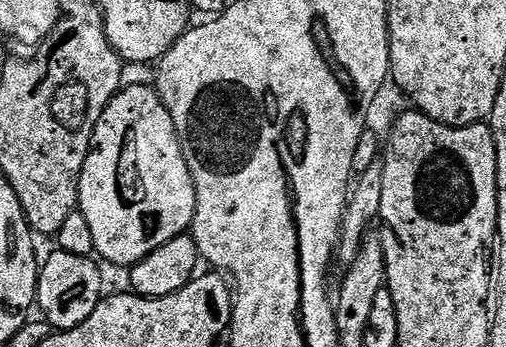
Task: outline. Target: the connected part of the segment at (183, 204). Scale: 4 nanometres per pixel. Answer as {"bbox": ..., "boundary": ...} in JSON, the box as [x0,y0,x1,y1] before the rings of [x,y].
{"bbox":[78,85,196,267],"boundary":[[[146,85],[130,87],[129,89],[121,88],[120,92],[112,98],[112,102],[106,107],[102,119],[98,119],[96,130],[92,136],[92,146],[86,155],[86,163],[84,164],[82,175],[80,176],[80,203],[78,210],[86,217],[86,222],[90,225],[95,252],[99,255],[101,253],[112,265],[125,265],[125,267],[134,266],[146,255],[150,255],[150,251],[162,247],[162,243],[166,243],[170,239],[189,232],[192,220],[194,219],[194,211],[196,210],[196,188],[194,187],[194,179],[192,178],[190,167],[184,158],[184,152],[180,146],[180,136],[178,136],[176,128],[174,127],[174,119],[166,111],[166,107],[155,88]]]}

